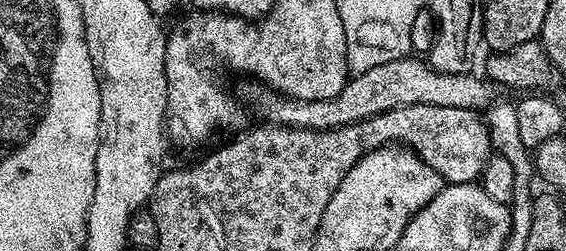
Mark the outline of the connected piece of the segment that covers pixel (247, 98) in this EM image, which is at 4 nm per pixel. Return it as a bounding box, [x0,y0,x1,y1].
[241,55,495,132]

